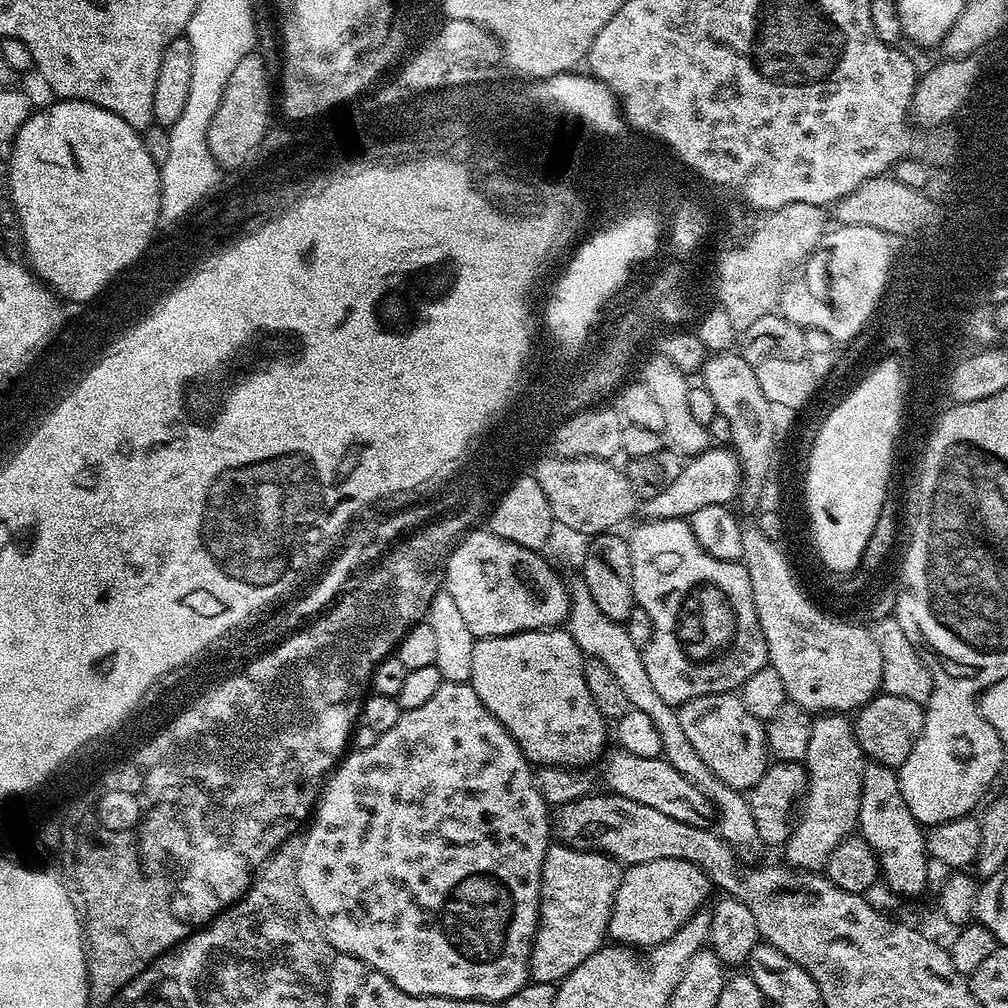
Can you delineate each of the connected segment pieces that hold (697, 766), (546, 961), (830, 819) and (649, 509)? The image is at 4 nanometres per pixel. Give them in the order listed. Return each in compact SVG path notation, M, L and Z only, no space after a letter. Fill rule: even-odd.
M583 582L571 585L566 631L572 635L581 652L587 657L605 662L614 678L617 679L618 686L622 687L629 705L649 715L658 729L658 734L661 735L663 759L668 760L683 777L694 783L694 786L697 786L698 790L701 790L702 794L705 794L708 800L716 806L717 835L720 835L741 859L747 860L746 858L752 858L759 850L761 851L760 835L747 797L732 787L726 786L695 753L694 746L691 745L686 732L682 729L679 711L659 697L658 692L651 685L643 651L631 641L630 634L626 634L621 621L606 618L606 614L598 610L594 598L590 598L590 590L586 590Z
M549 843L540 879L540 920L528 959L528 970L535 983L556 984L565 980L570 970L582 966L605 943L621 875L620 861L602 852Z
M823 713L815 717L810 730L810 740L806 750L804 765L807 770L807 790L793 825L790 838L783 845L783 859L791 868L800 871L821 871L829 860L834 848L845 837L851 835L858 826L858 807L861 806L861 778L867 768L867 759L857 742L853 723L841 713Z
M709 446L705 452L699 452L697 456L691 457L685 463L678 478L674 478L674 482L670 482L670 486L666 486L666 490L661 490L659 494L654 494L654 498L643 501L642 508L644 507L645 517L648 520L682 520L692 517L696 510L700 510L704 506L731 505L731 500L737 499L741 487L741 470L736 453L724 446Z

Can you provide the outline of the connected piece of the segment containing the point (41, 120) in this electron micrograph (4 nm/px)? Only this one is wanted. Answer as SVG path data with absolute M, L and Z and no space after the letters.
M60 100L52 102L49 108L33 111L27 122L16 132L16 138L10 145L12 156L8 160L8 177L10 178L10 190L12 201L16 207L18 231L22 237L23 251L28 251L27 263L31 271L43 283L47 284L57 297L65 301L77 300L83 302L92 292L99 289L99 284L104 284L108 275L113 275L122 266L127 266L128 260L136 257L136 252L146 252L147 242L153 225L158 222L160 215L160 165L150 158L150 150L146 150L143 135L137 129L132 128L118 114L110 114L110 110L102 110L98 106L88 104L84 100Z

